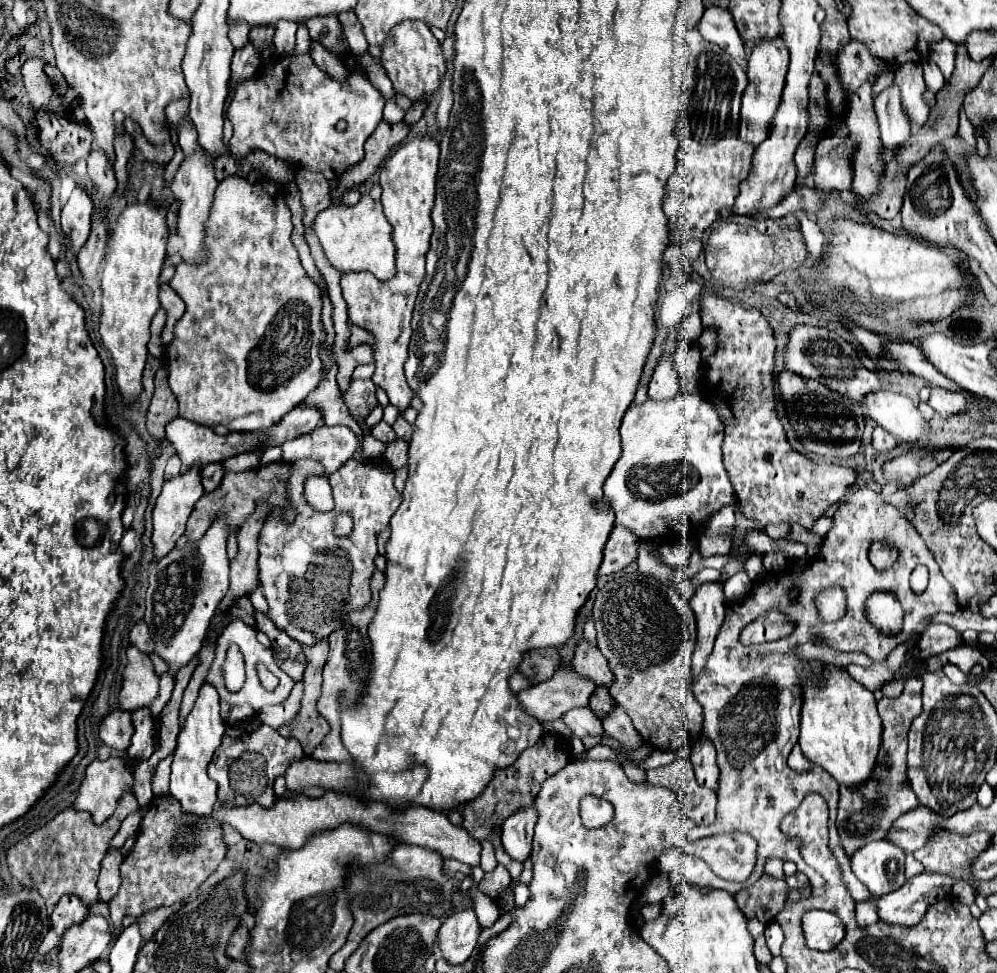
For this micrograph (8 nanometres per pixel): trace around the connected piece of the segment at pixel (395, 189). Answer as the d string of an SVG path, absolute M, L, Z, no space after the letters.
M417 137L401 145L379 171L379 183L383 187L381 203L385 217L393 227L393 242L396 247L395 267L397 273L389 281L381 281L367 271L351 271L341 275L343 297L349 305L349 321L373 335L373 383L383 387L397 409L407 409L413 391L405 381L405 357L411 339L411 317L419 285L425 275L425 253L429 249L429 237L433 233L431 209L437 189L439 171L439 145L433 137Z

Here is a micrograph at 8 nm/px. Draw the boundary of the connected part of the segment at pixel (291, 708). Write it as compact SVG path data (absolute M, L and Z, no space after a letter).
M303 681L295 683L289 699L283 705L275 705L275 707L265 707L259 713L259 721L267 723L269 727L279 729L281 725L285 725L287 721L291 721L293 717L297 717L297 709L301 709L301 697L303 697Z

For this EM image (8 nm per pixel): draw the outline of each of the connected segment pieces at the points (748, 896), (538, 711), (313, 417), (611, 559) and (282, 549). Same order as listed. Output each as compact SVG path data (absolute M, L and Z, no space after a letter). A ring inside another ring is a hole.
M763 875L755 885L741 889L735 895L735 899L747 919L755 917L767 925L781 911L781 905L785 905L787 891L789 891L789 887L783 879Z
M569 661L549 681L531 685L531 687L523 689L521 693L517 693L517 701L519 701L521 709L525 713L529 713L531 717L535 717L539 721L551 721L551 719L563 717L569 709L585 707L589 703L589 695L593 693L593 689L595 689L593 681L589 681L589 677L581 677L581 673L577 673L577 669L573 669L571 661Z
M307 405L295 407L283 417L281 423L265 429L265 433L269 433L269 447L283 445L289 439L297 439L299 435L313 431L319 425L319 419L321 411L317 407L307 407Z
M613 527L609 541L603 549L603 561L599 565L599 575L611 575L627 567L637 557L639 539L625 527Z
M297 459L291 463L291 477L289 477L289 497L285 497L285 505L289 509L297 509L297 517L293 521L281 521L277 513L269 517L269 521L263 525L261 537L259 537L259 579L263 585L263 593L269 603L269 617L271 621L285 631L291 639L295 639L301 645L315 645L317 641L329 637L329 633L337 631L349 617L349 611L363 609L371 601L371 589L369 589L369 577L377 571L375 557L377 551L377 535L389 527L389 519L401 505L401 493L395 489L393 479L395 471L387 463L385 467L377 461L355 461L349 459L345 465L341 465L335 473L329 475L331 487L333 487L333 499L335 509L329 513L319 513L307 505L303 499L303 481L307 475L317 473L323 475L325 467L317 459ZM337 515L351 515L353 529L349 535L333 535L333 519Z

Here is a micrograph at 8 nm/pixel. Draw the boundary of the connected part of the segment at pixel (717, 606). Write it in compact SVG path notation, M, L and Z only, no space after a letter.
M703 583L695 587L695 595L691 599L691 607L697 617L697 647L693 655L693 677L703 669L705 657L713 649L713 641L717 631L725 619L725 593L721 583Z

